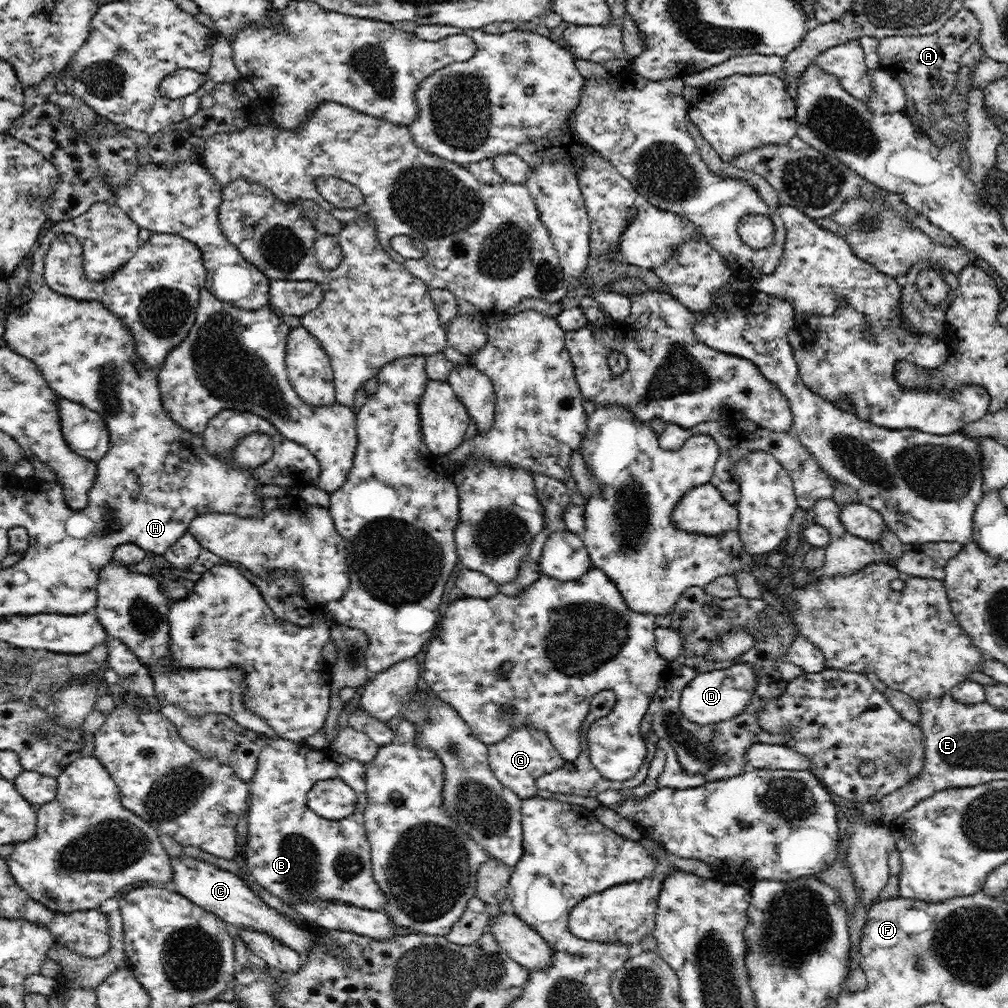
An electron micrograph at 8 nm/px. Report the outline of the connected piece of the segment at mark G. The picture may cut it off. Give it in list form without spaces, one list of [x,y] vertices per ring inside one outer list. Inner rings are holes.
[[[528,725],[512,727],[508,736],[497,743],[489,744],[488,760],[497,780],[520,799],[536,797],[536,780],[544,774],[562,768],[567,761],[560,756],[546,732]]]

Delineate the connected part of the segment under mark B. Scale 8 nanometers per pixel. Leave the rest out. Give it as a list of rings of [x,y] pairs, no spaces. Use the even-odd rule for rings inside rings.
[[[267,737],[266,746],[259,752],[254,778],[250,785],[248,836],[246,842],[247,870],[258,886],[268,890],[292,907],[297,900],[313,898],[323,902],[343,902],[350,906],[384,911],[388,909],[386,893],[373,877],[371,847],[364,826],[367,806],[367,787],[364,765],[350,757],[341,755],[332,747],[312,749],[302,742],[292,742],[285,738]],[[340,779],[357,795],[357,812],[341,820],[327,820],[317,816],[308,807],[308,792],[318,782]]]

